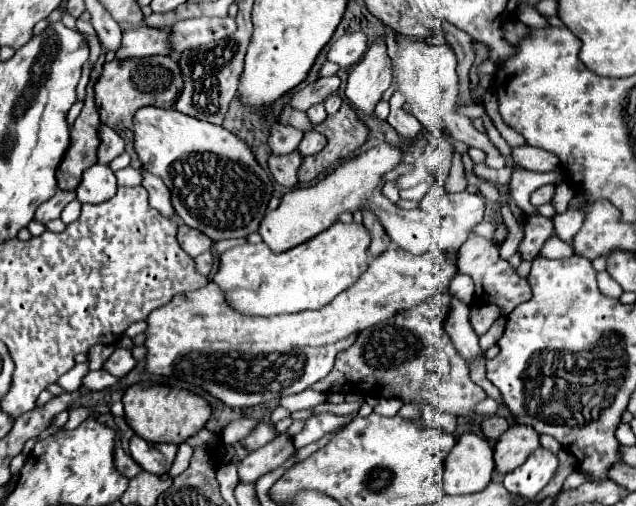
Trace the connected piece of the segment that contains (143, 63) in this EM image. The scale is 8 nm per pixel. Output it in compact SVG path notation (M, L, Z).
M154 55L126 61L114 59L104 65L104 71L94 85L94 97L100 109L100 119L112 129L132 129L134 113L140 107L152 105L160 109L172 109L180 93L182 93L182 71L178 69L178 61L170 55Z

